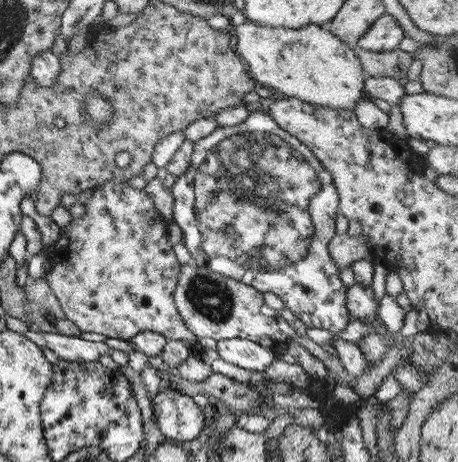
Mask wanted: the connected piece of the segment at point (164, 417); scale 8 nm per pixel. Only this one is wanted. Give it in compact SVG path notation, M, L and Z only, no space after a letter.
M161 386L151 405L156 427L169 441L184 446L204 427L202 410L188 395L176 393L172 387Z

